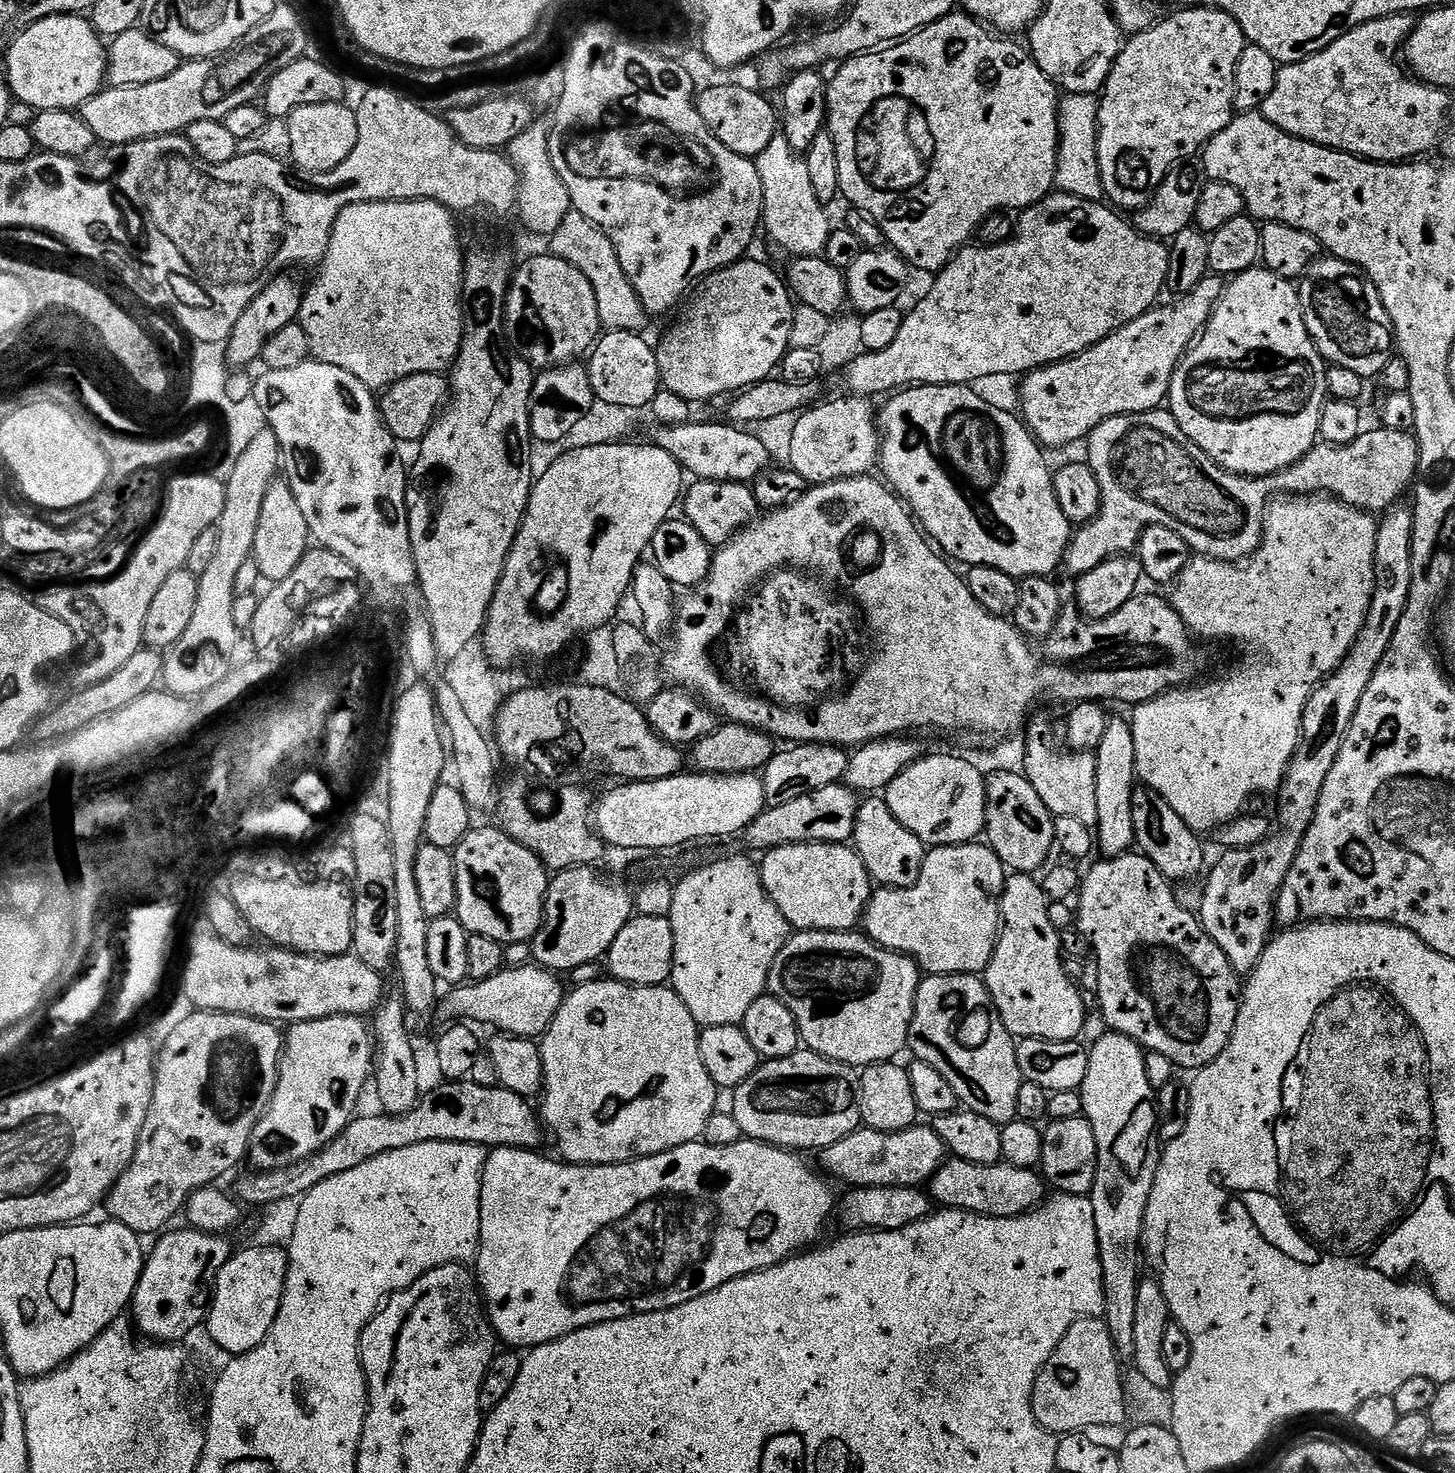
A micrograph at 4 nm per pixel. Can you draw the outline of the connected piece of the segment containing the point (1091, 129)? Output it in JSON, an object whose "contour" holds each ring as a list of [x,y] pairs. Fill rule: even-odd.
{"contour":[[[1068,94],[1060,102],[1060,149],[1058,150],[1058,188],[1061,192],[1071,192],[1078,198],[1105,199],[1102,174],[1098,166],[1098,110],[1100,101],[1095,95],[1078,96]]]}

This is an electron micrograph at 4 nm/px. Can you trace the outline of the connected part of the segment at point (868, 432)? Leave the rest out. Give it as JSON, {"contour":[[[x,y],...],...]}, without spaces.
{"contour":[[[855,394],[845,395],[845,400],[832,400],[829,404],[826,402],[817,403],[815,406],[808,408],[807,410],[801,411],[799,415],[795,417],[796,425],[792,428],[792,437],[788,440],[788,460],[787,463],[795,470],[798,474],[802,474],[802,478],[806,478],[809,485],[815,486],[817,484],[832,484],[836,480],[854,480],[857,478],[864,478],[869,475],[867,474],[871,468],[877,467],[880,459],[880,441],[882,439],[882,433],[878,427],[878,412],[874,407],[872,409],[873,401],[863,396],[857,396]]]}

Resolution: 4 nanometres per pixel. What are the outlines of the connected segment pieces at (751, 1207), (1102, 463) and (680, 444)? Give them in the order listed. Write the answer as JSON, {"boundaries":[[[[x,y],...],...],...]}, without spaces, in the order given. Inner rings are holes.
{"boundaries":[[[[741,1138],[738,1142],[734,1142],[734,1146],[710,1146],[703,1142],[683,1144],[674,1150],[663,1152],[657,1156],[647,1156],[641,1160],[632,1160],[629,1164],[570,1164],[561,1162],[559,1159],[556,1159],[557,1161],[547,1160],[546,1157],[539,1156],[540,1154],[539,1151],[527,1148],[493,1148],[488,1153],[488,1160],[484,1163],[484,1173],[480,1179],[480,1251],[476,1253],[474,1275],[478,1281],[478,1291],[482,1297],[488,1323],[491,1324],[497,1341],[504,1343],[505,1340],[508,1343],[505,1345],[512,1350],[531,1350],[543,1344],[553,1344],[553,1342],[560,1340],[563,1336],[569,1336],[578,1330],[601,1324],[607,1320],[621,1320],[627,1316],[635,1316],[642,1312],[665,1312],[671,1308],[682,1306],[694,1298],[702,1298],[702,1294],[710,1294],[710,1290],[718,1290],[718,1286],[726,1286],[726,1282],[730,1282],[734,1278],[745,1276],[746,1274],[754,1274],[763,1268],[780,1264],[784,1260],[790,1259],[791,1256],[803,1253],[809,1246],[819,1245],[821,1243],[820,1235],[824,1232],[824,1223],[831,1216],[833,1219],[834,1213],[838,1208],[838,1196],[832,1193],[831,1186],[827,1184],[829,1181],[819,1171],[816,1171],[817,1173],[811,1172],[808,1169],[807,1162],[800,1157],[803,1155],[797,1154],[792,1150],[776,1148],[773,1144],[763,1144],[761,1140]]],[[[1157,410],[1155,412],[1139,412],[1133,416],[1112,416],[1109,420],[1104,420],[1098,425],[1092,433],[1086,437],[1086,445],[1088,444],[1088,456],[1086,463],[1092,467],[1094,474],[1098,478],[1098,486],[1102,490],[1102,498],[1100,499],[1100,515],[1096,516],[1088,524],[1079,525],[1075,529],[1074,535],[1068,544],[1068,551],[1064,554],[1063,567],[1069,568],[1073,572],[1073,577],[1079,578],[1085,576],[1090,570],[1094,570],[1094,566],[1102,566],[1102,562],[1111,560],[1113,556],[1126,556],[1135,553],[1136,547],[1140,545],[1140,535],[1144,532],[1147,525],[1166,526],[1170,530],[1174,530],[1174,534],[1178,534],[1188,545],[1193,553],[1209,556],[1211,560],[1231,560],[1233,562],[1243,562],[1249,556],[1255,553],[1256,548],[1260,544],[1260,538],[1264,535],[1264,514],[1268,510],[1268,505],[1273,499],[1281,494],[1295,494],[1298,496],[1307,496],[1309,494],[1327,494],[1329,497],[1343,500],[1345,504],[1349,504],[1352,508],[1359,508],[1369,514],[1383,514],[1397,503],[1396,500],[1404,491],[1413,487],[1416,479],[1416,471],[1418,470],[1418,446],[1416,445],[1415,435],[1411,431],[1402,429],[1390,429],[1385,426],[1377,426],[1373,432],[1364,430],[1358,438],[1354,438],[1354,442],[1350,442],[1341,448],[1334,448],[1331,444],[1323,442],[1317,443],[1316,447],[1311,448],[1302,459],[1296,464],[1291,464],[1286,470],[1277,472],[1274,476],[1239,476],[1233,472],[1227,472],[1220,464],[1214,461],[1199,448],[1194,442],[1190,442],[1186,438],[1186,434],[1182,434],[1182,426],[1178,426],[1176,419],[1172,417],[1171,411]]],[[[689,422],[668,427],[657,427],[657,432],[650,436],[651,443],[671,454],[689,477],[696,480],[714,482],[734,482],[748,484],[756,477],[767,472],[770,467],[768,448],[755,436],[755,431],[745,430],[731,423],[696,424]]]]}

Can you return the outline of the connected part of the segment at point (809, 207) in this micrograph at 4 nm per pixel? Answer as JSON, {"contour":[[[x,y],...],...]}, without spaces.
{"contour":[[[777,134],[755,162],[762,181],[764,230],[791,257],[821,255],[827,249],[832,225],[825,205],[814,192],[805,159],[791,148],[784,135]]]}

